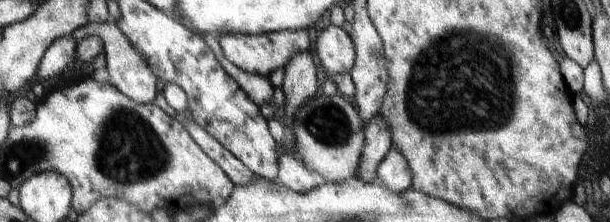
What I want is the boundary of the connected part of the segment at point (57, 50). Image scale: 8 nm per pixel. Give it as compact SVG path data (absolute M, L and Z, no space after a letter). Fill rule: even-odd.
M72 34L56 38L48 50L44 54L40 65L37 69L38 78L40 80L48 80L48 78L56 77L72 65L76 58L77 42Z

